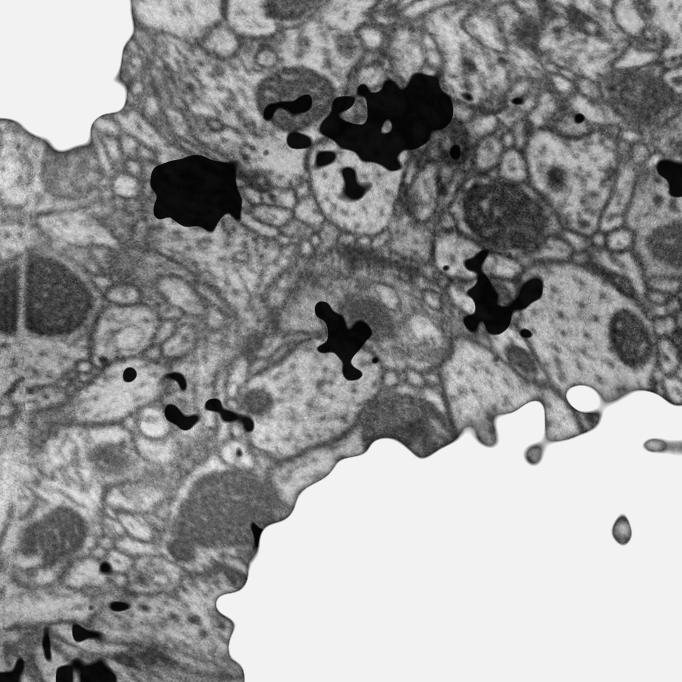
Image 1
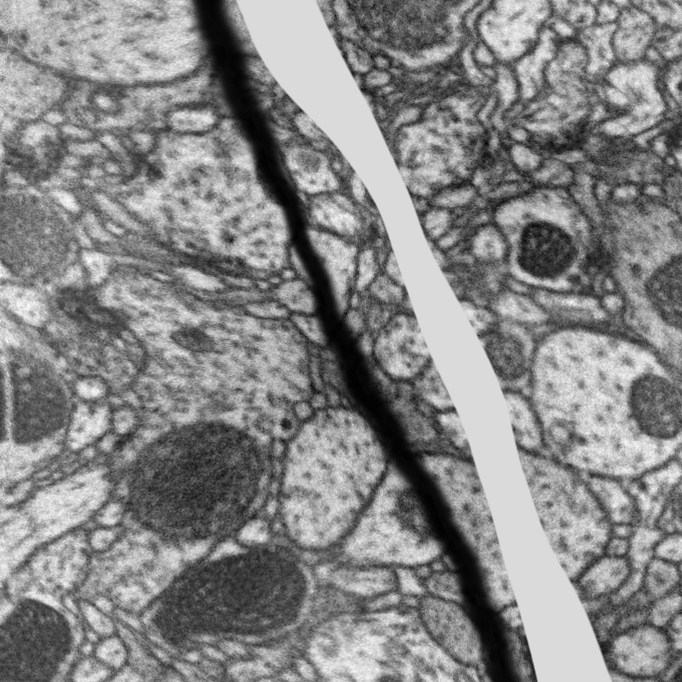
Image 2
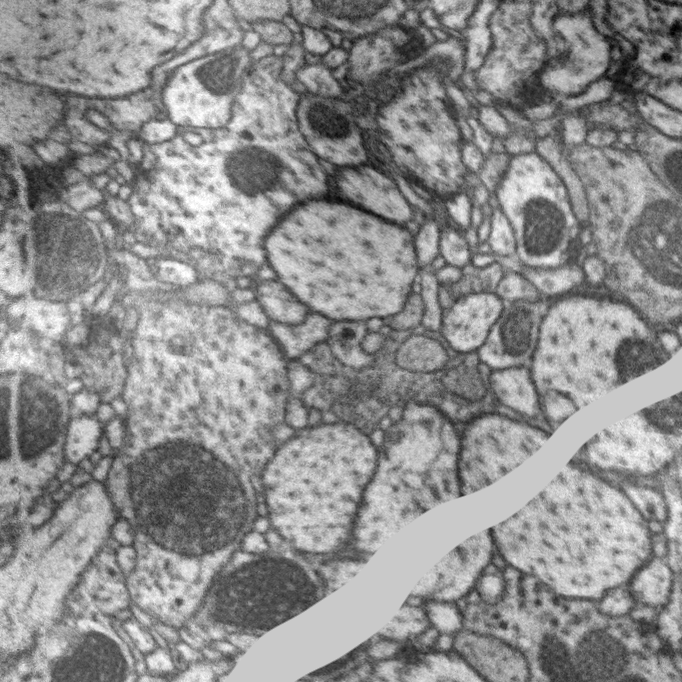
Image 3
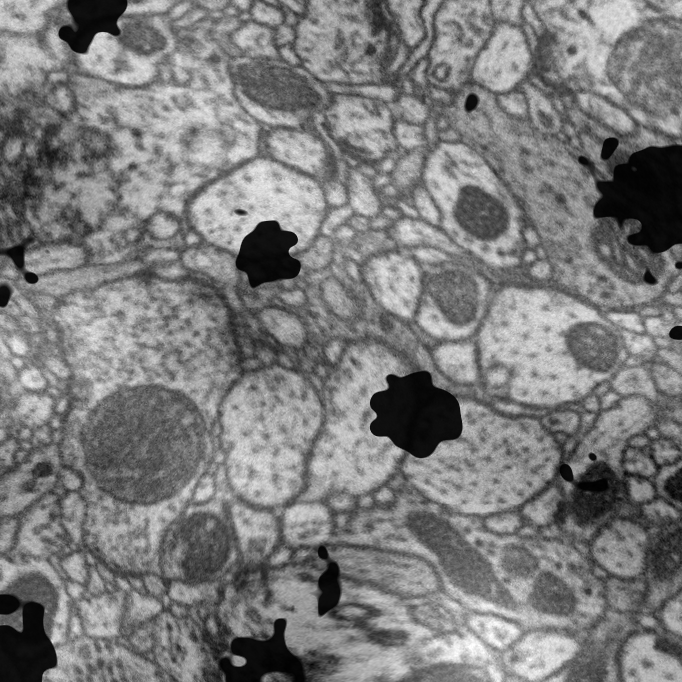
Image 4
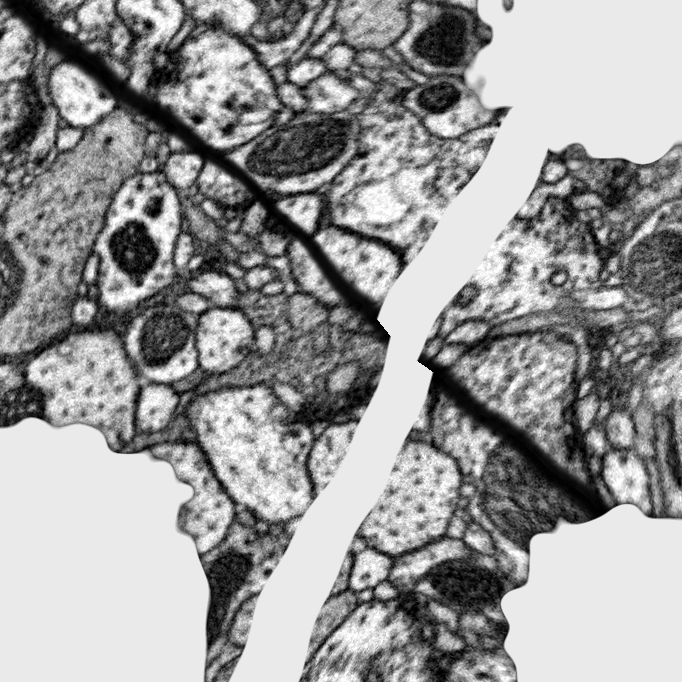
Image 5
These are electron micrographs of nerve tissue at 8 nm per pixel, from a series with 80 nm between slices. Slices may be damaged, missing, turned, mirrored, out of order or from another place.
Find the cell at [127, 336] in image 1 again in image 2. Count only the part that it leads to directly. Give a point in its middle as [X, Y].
[92, 421]

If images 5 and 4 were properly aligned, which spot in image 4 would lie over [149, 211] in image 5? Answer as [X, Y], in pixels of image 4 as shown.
[455, 177]

